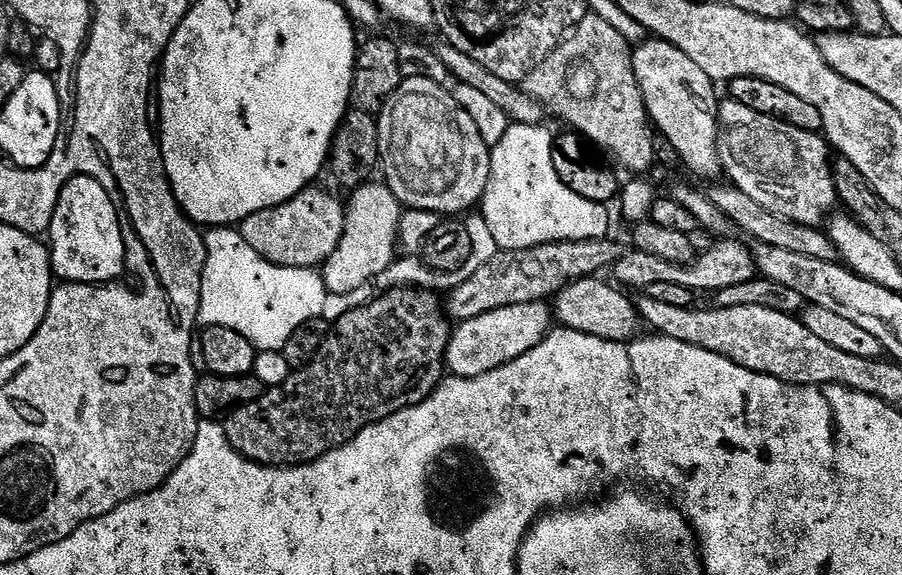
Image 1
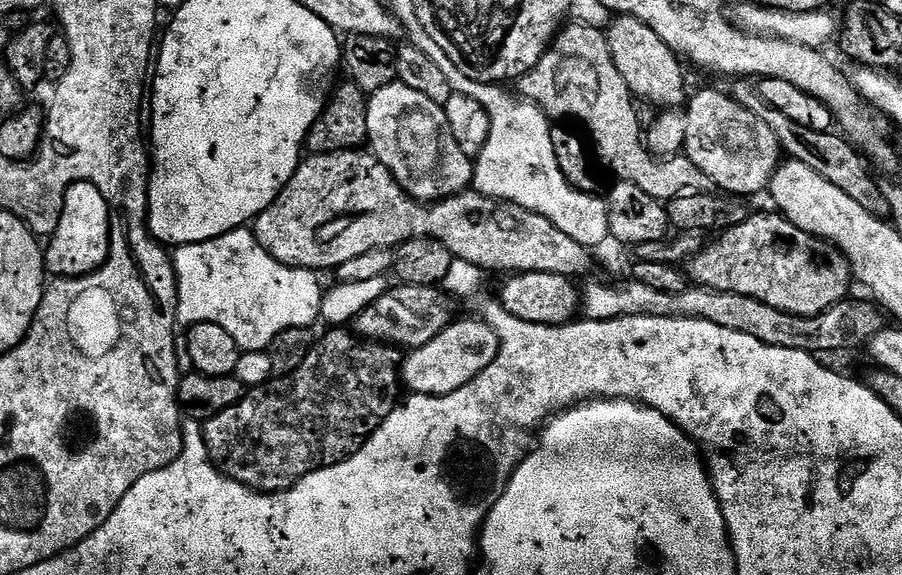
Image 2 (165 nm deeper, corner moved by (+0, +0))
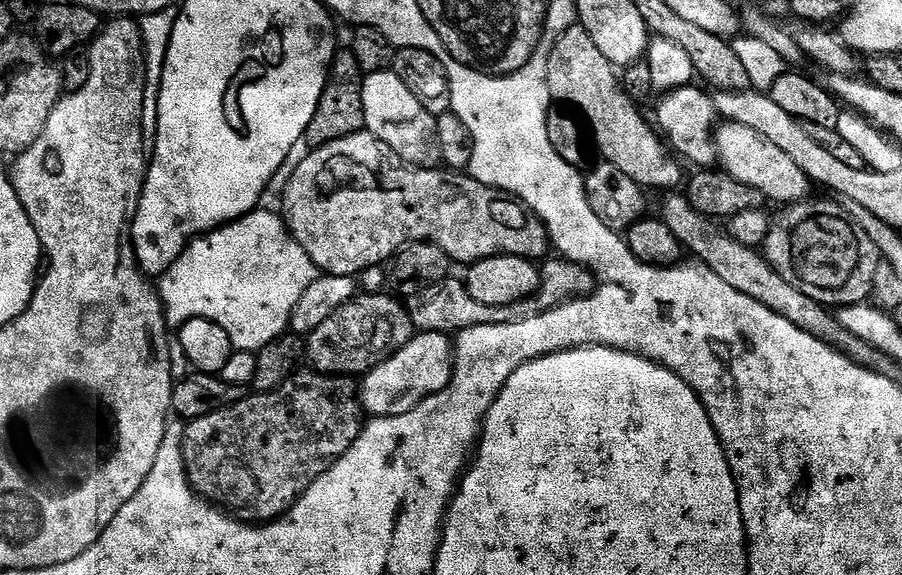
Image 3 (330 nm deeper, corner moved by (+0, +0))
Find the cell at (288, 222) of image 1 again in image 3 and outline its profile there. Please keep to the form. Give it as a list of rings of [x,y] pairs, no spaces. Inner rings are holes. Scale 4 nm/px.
[[[367,130],[355,132],[346,138],[338,138],[334,142],[323,144],[321,148],[312,148],[309,153],[309,156],[293,170],[292,177],[289,178],[288,185],[284,188],[282,215],[285,224],[288,225],[288,231],[292,233],[292,237],[302,246],[302,250],[306,250],[306,254],[310,254],[310,258],[316,263],[317,269],[321,273],[329,276],[359,277],[375,264],[383,265],[391,260],[397,248],[405,248],[408,244],[423,244],[425,242],[437,244],[442,250],[446,250],[449,260],[457,265],[461,264],[461,266],[477,264],[482,258],[490,258],[491,256],[517,256],[533,262],[540,262],[549,255],[550,241],[547,226],[516,197],[508,195],[500,188],[487,188],[485,184],[474,179],[471,174],[465,174],[460,170],[441,170],[436,166],[405,164],[401,156],[394,154],[394,150],[390,150],[390,146],[383,144],[378,137],[370,134]]]

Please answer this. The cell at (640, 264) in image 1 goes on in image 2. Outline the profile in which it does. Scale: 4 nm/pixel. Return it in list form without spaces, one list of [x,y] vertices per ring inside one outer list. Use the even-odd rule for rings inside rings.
[[[772,212],[750,214],[738,226],[721,231],[720,240],[705,243],[704,249],[686,265],[689,281],[715,292],[749,296],[791,316],[817,316],[830,310],[839,300],[849,299],[848,287],[854,284],[854,277],[848,259],[828,241],[806,234],[806,230],[798,230],[794,222]]]

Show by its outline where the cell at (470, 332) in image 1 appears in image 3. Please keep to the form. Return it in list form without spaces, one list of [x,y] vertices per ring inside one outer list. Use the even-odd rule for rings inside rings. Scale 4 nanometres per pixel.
[[[420,332],[377,368],[363,373],[358,384],[360,407],[369,417],[401,416],[418,406],[428,396],[438,394],[452,381],[454,344],[445,333]]]

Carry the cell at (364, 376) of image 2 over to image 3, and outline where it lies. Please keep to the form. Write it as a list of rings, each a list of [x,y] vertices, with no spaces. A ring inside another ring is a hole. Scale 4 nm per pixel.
[[[315,370],[304,371],[297,371],[285,384],[278,386],[272,392],[258,392],[245,395],[244,399],[239,400],[236,404],[227,404],[224,408],[214,410],[202,418],[187,421],[184,429],[184,439],[180,441],[180,445],[184,455],[184,471],[188,473],[189,484],[196,489],[196,493],[199,496],[204,497],[209,502],[216,502],[216,499],[220,496],[221,502],[219,501],[219,503],[231,515],[243,523],[259,526],[265,522],[279,520],[284,513],[291,510],[300,501],[300,497],[304,495],[305,490],[327,468],[332,467],[336,461],[344,457],[346,450],[350,450],[352,443],[360,437],[362,431],[362,419],[360,420],[362,409],[360,407],[357,381],[346,376],[325,376],[324,373]]]

